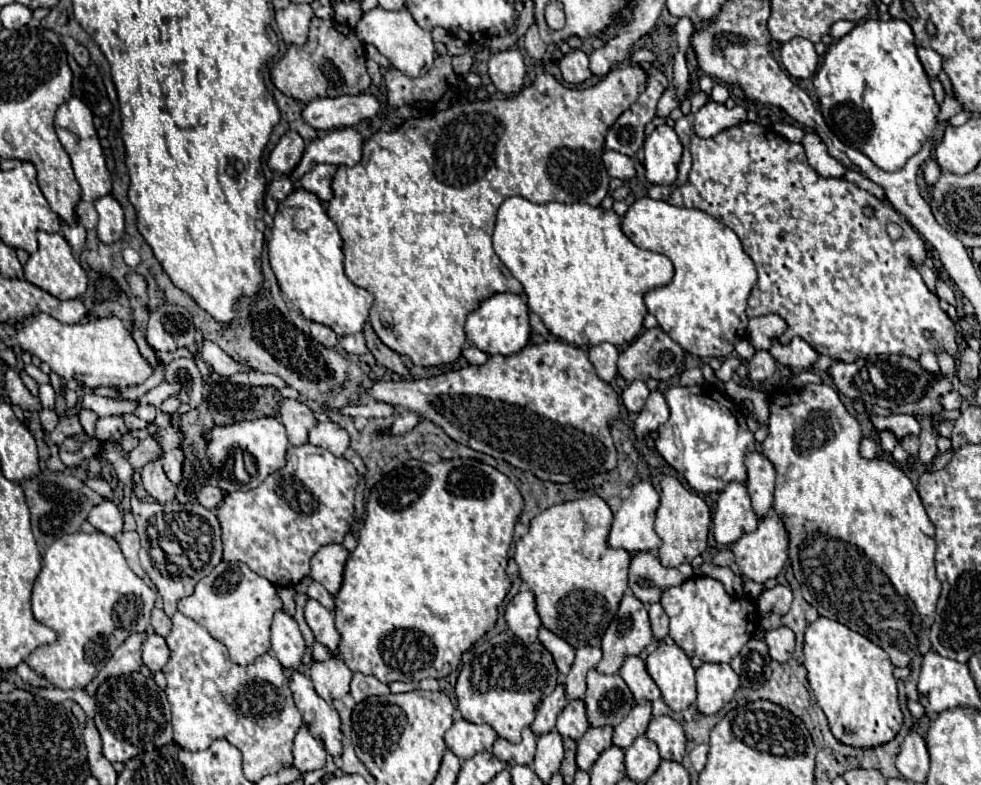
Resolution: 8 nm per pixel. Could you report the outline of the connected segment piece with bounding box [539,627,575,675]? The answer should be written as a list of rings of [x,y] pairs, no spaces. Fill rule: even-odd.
[[[545,627],[539,629],[539,641],[541,641],[543,647],[553,655],[553,661],[555,661],[559,673],[567,675],[569,669],[571,669],[571,665],[573,665],[573,659],[575,659],[575,649],[573,649],[567,641],[563,641],[561,637],[553,635],[553,633],[551,633],[549,629],[545,629]]]

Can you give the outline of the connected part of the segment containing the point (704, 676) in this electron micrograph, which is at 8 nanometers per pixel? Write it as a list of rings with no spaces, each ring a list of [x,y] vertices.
[[[703,663],[697,669],[697,709],[713,715],[723,709],[735,695],[739,677],[729,663]]]

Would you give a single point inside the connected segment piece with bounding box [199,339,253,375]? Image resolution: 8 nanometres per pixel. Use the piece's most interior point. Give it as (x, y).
(213, 355)

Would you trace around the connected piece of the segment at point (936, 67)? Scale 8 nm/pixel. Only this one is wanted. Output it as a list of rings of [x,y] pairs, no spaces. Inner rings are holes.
[[[919,47],[917,49],[919,57],[921,57],[921,63],[925,65],[925,71],[929,73],[929,77],[935,77],[939,75],[941,71],[941,55],[929,47]]]

